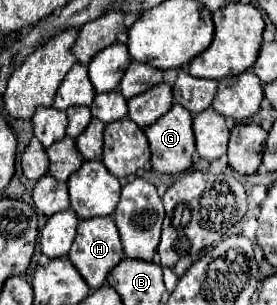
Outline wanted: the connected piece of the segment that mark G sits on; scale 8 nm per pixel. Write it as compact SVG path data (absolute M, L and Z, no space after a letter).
M174 104L162 118L144 128L150 150L152 168L160 174L180 174L192 166L194 132L192 114Z

